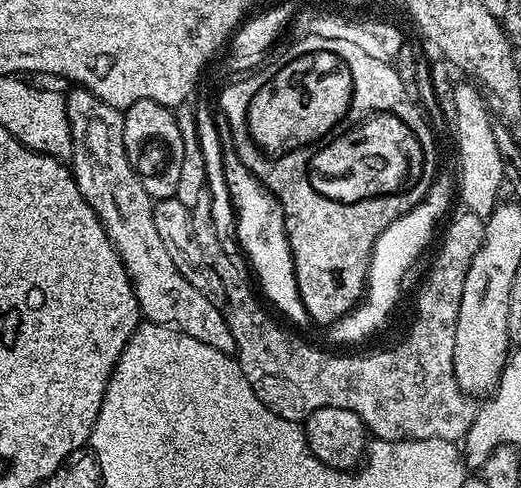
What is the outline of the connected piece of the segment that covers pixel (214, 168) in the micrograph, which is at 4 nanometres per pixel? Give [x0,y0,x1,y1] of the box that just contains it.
[191,91,479,442]

